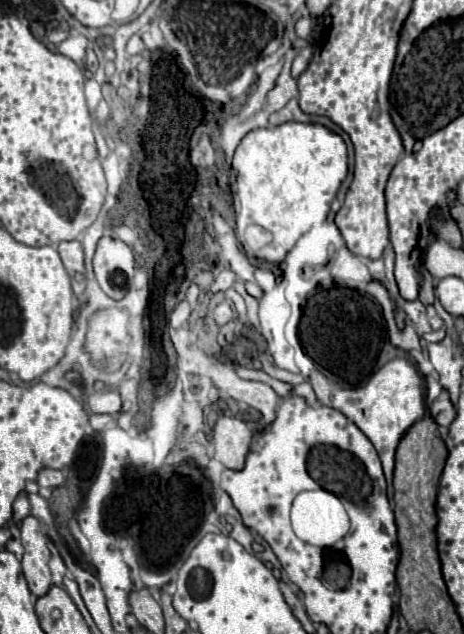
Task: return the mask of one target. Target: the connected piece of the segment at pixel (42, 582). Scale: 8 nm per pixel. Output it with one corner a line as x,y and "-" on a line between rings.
27,517
21,523
21,543
25,547
23,555
23,575
29,583
29,591
35,597
43,597
53,581
51,581
51,569
49,569
49,547
47,537
43,533
41,523
35,517

